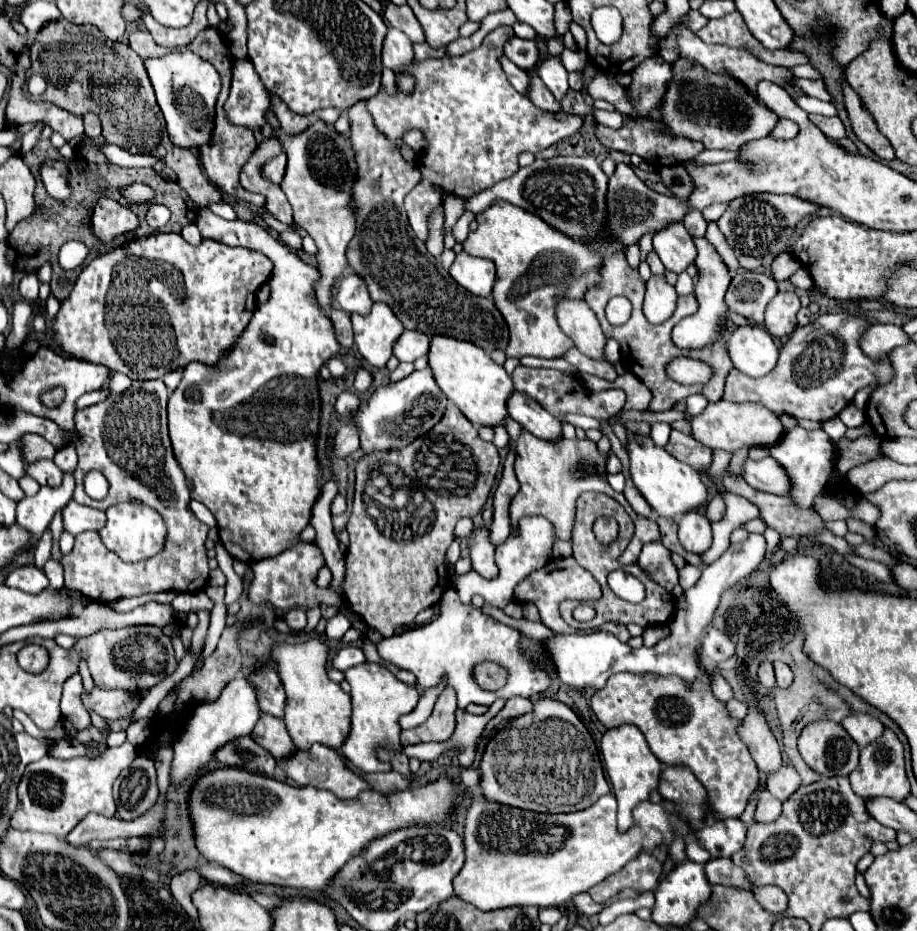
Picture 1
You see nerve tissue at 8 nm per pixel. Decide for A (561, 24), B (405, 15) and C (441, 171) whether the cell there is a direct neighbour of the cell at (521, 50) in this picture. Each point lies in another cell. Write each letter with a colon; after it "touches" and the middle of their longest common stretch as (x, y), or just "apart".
A: apart
B: apart
C: touches (504, 44)

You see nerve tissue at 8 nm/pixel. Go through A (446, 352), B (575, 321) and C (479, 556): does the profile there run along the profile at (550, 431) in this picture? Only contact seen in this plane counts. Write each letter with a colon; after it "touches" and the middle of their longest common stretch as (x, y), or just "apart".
A: touches (505, 403)
B: apart
C: apart

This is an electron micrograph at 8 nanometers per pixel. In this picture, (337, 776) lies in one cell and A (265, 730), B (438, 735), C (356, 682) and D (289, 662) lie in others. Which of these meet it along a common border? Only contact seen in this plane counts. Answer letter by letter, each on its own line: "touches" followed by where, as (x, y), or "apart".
A: touches (287, 757)
B: apart
C: touches (346, 761)
D: touches (319, 743)

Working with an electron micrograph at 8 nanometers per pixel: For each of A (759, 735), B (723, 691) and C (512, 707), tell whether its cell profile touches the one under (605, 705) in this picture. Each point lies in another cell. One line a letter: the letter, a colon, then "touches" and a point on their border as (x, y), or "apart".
A: touches (746, 746)
B: touches (714, 695)
C: apart

